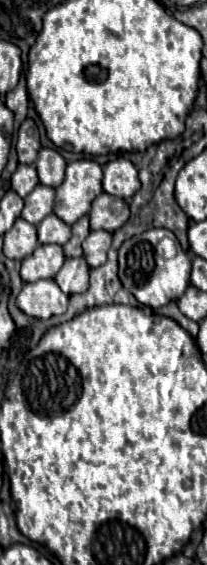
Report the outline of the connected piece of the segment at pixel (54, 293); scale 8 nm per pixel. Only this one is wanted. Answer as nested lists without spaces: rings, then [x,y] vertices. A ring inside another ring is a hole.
[[[41,279],[35,283],[25,283],[17,297],[17,307],[35,319],[49,319],[53,315],[63,315],[67,311],[67,299],[53,279]]]

